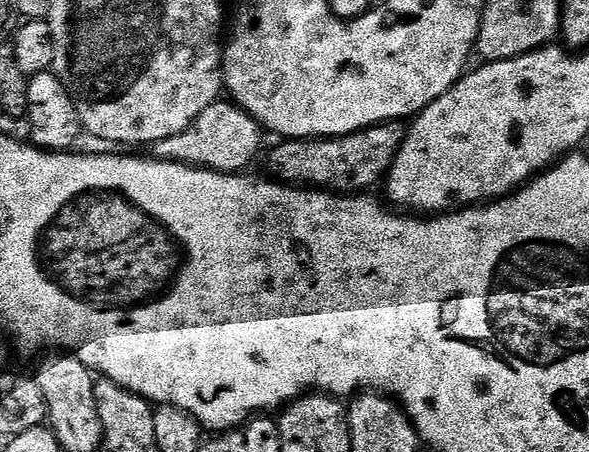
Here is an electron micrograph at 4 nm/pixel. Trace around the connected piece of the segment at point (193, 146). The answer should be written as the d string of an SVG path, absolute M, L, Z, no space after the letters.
M215 103L203 111L180 135L172 135L163 141L153 142L153 156L164 161L177 161L183 165L192 165L200 169L212 169L215 173L237 174L246 171L254 161L254 156L262 149L264 130L245 109L237 104L222 105Z

